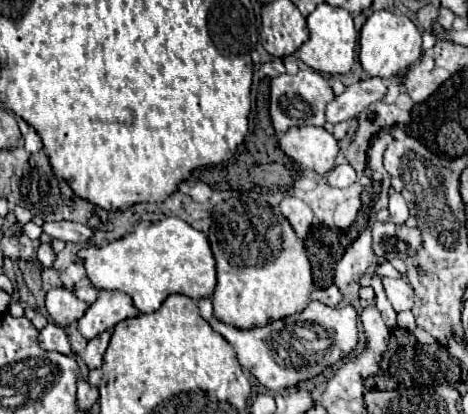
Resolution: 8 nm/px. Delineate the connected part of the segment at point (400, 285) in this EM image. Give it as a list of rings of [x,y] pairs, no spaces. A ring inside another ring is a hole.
[[[381,278],[387,298],[391,300],[395,312],[411,310],[413,308],[413,288],[407,284],[405,278]]]

